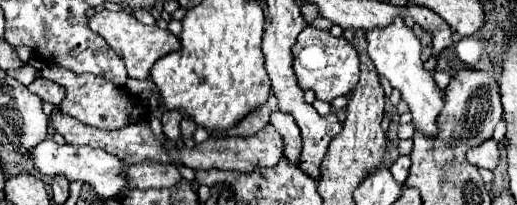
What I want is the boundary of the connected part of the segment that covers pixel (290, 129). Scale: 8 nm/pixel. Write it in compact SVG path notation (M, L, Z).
M275 110L271 114L271 120L269 120L271 126L275 126L279 130L279 134L283 136L285 140L285 156L291 164L299 166L299 146L301 146L301 132L299 132L299 126L295 124L293 116L291 114L285 114L281 110Z

